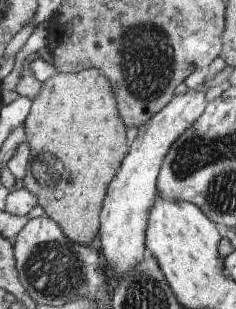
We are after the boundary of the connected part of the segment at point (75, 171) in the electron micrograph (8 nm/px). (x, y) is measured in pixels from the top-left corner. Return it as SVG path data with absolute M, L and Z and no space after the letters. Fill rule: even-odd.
M84 68L76 73L56 73L42 86L42 92L36 96L25 124L27 143L32 149L31 167L24 180L25 188L36 195L38 205L47 217L55 220L72 242L81 245L97 244L109 186L131 149L126 138L128 127L119 112L114 84L100 68Z

